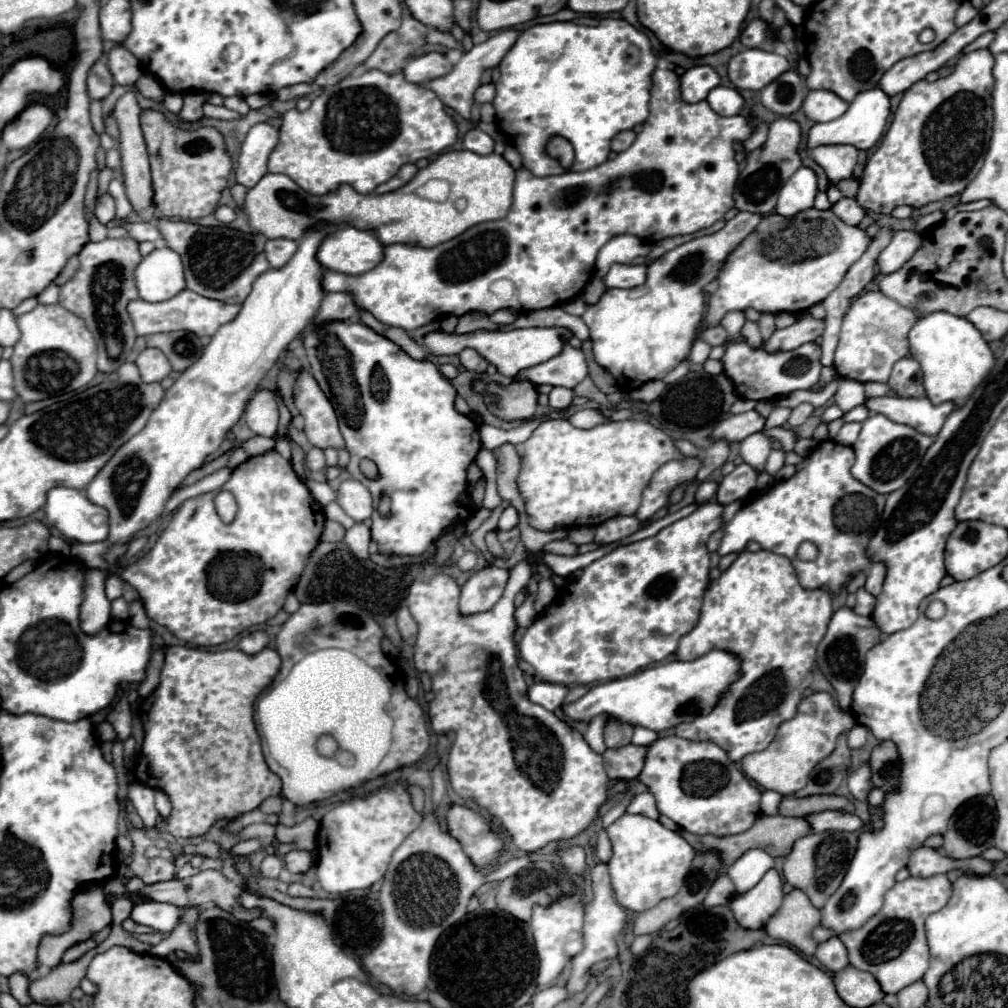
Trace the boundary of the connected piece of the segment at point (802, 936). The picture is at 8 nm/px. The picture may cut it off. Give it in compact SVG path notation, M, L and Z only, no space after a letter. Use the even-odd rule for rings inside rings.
M792 889L784 895L784 903L778 913L766 925L766 933L776 939L796 947L804 955L814 955L816 941L812 939L812 929L820 923L820 911L810 903L806 893Z

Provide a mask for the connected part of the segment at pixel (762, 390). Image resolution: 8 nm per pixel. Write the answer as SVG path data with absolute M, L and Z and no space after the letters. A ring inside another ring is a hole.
M738 339L738 341L732 341L726 345L726 353L722 355L722 367L724 367L724 375L734 383L734 389L736 393L742 397L742 399L754 399L754 401L774 401L778 399L780 395L788 395L792 391L798 391L798 389L810 389L818 379L820 379L820 347L816 343L806 343L798 349L792 349L792 351L766 351L764 345L760 347L752 347L748 345L746 341Z

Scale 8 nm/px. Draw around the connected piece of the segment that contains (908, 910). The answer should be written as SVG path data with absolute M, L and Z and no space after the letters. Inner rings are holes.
M934 875L928 879L908 877L896 883L886 895L882 909L858 929L840 933L840 941L848 949L848 961L852 967L868 971L876 977L884 993L898 993L910 983L924 977L928 969L928 945L924 935L924 921L930 913L942 909L950 899L952 883L946 875Z

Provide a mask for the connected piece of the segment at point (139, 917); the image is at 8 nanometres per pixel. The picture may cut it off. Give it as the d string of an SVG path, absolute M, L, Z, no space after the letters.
M140 901L140 903L134 903L130 917L132 917L132 921L136 921L140 925L148 925L148 927L152 927L156 931L170 933L178 923L180 913L182 911L178 907L168 905L168 903Z

